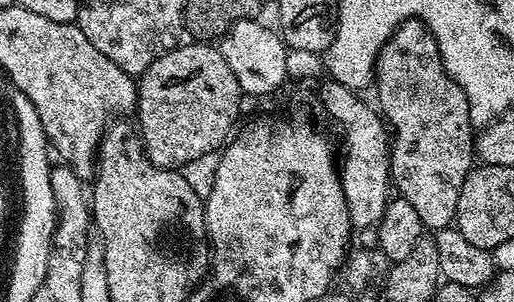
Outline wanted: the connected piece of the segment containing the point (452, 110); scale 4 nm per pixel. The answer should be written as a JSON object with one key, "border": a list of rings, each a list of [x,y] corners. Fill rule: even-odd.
{"border":[[[406,20],[392,33],[389,42],[378,51],[374,80],[376,88],[378,84],[377,107],[392,133],[390,178],[393,191],[416,209],[423,229],[451,227],[458,218],[464,178],[468,178],[476,164],[476,129],[470,123],[468,98],[462,87],[446,72],[436,38],[423,20]]]}

